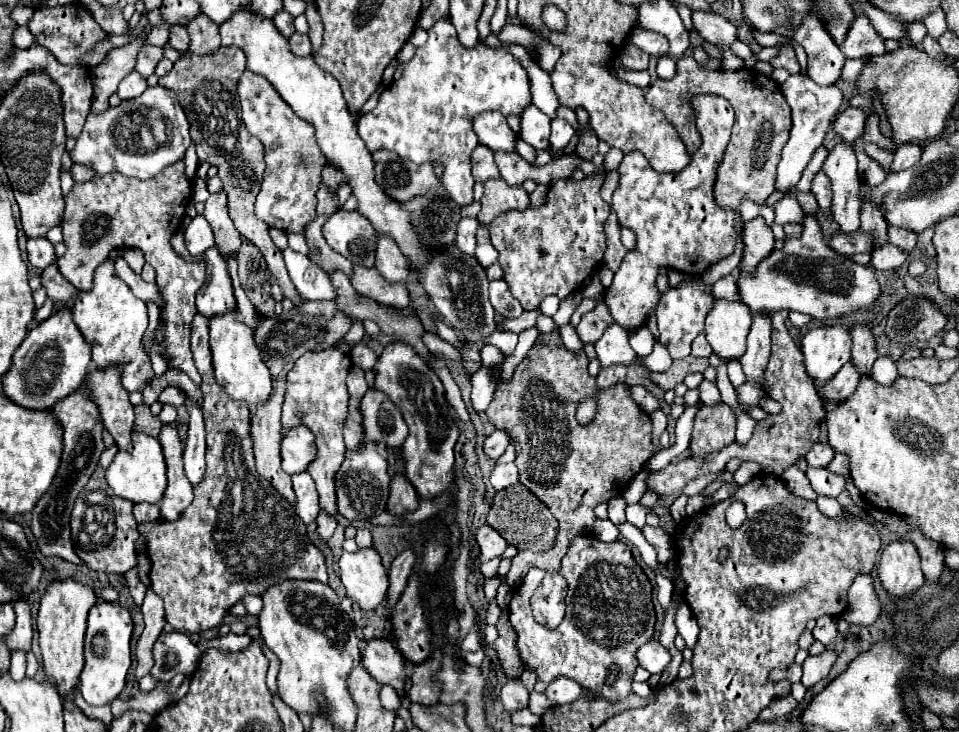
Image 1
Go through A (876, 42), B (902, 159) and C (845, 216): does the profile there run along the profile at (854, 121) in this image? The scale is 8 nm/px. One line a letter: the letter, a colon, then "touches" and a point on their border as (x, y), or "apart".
A: apart
B: apart
C: touches (846, 141)

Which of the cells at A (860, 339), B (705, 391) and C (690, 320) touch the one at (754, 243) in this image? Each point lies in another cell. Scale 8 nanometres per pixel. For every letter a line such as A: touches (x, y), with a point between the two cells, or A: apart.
A: apart
B: apart
C: apart

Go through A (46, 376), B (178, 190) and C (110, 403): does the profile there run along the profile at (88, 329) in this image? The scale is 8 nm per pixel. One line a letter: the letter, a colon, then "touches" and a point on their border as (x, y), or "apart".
A: touches (82, 335)
B: touches (92, 277)
C: touches (120, 374)

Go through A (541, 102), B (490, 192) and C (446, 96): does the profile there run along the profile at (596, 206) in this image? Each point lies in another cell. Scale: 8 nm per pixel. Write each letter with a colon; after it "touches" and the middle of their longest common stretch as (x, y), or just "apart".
A: apart
B: touches (508, 210)
C: apart

